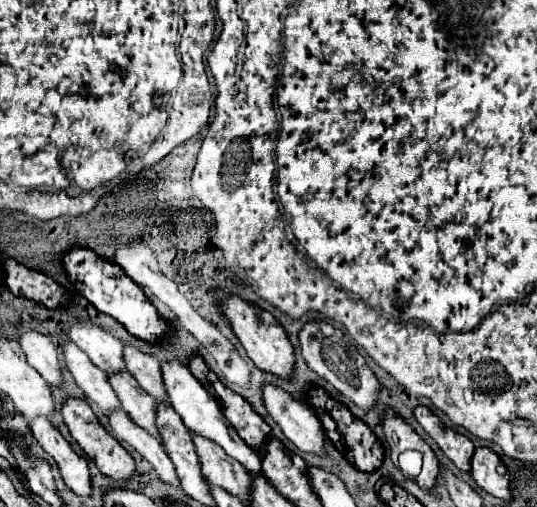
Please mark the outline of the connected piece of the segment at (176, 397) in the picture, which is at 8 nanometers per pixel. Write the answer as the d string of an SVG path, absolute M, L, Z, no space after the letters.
M178 361L162 363L162 377L164 377L164 385L168 389L172 407L176 409L176 413L180 413L184 425L192 433L196 433L196 435L200 435L204 439L210 439L214 443L218 443L230 457L234 457L238 463L242 463L252 475L260 475L262 473L260 455L240 439L240 435L236 433L236 429L232 429L232 425L228 425L228 419L224 417L224 411L220 409L218 401L202 387L202 383L190 373L188 367L180 365Z

